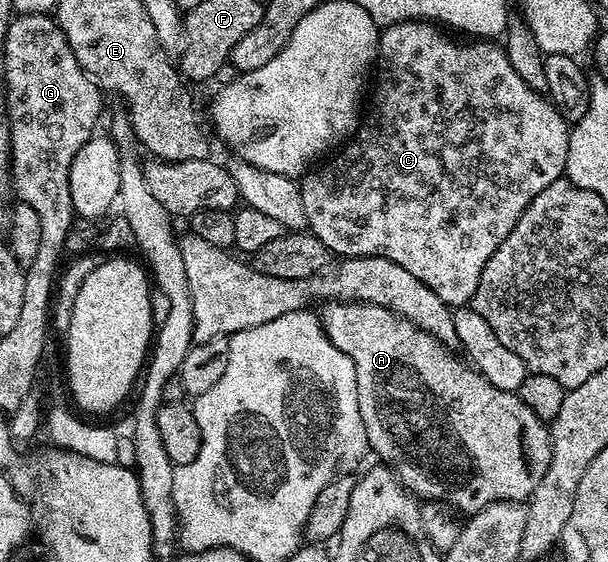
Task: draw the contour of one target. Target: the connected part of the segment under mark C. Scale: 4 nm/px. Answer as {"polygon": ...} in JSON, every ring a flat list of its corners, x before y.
{"polygon":[[405,20,381,29,374,63,376,91,372,94,372,107,369,110,367,107,351,141,332,156,337,158,329,157,320,164,325,166,317,165,309,169,299,179,298,185,302,196,302,208,306,208,308,230,314,236,318,236,322,244,326,244,329,255,340,258,374,256,394,260,394,264,406,268,406,272,411,272,417,280,422,280,422,284,426,284,426,288,430,288,430,292,434,292,434,296,442,299,447,306,459,308,471,303,478,288,478,280,482,276,482,268,486,268,486,260,490,260,490,256,498,252,498,244,502,244,502,240,510,236,514,224,518,224,530,200,534,200,534,196,538,196,542,188,550,188,554,180,565,177,570,126,545,95,534,92,534,88,530,88,530,84,526,84,526,80,522,80,522,76,518,76,518,72,510,68,510,60,503,45,492,40,455,42,454,39,447,38,443,32,445,33,432,20]]}

